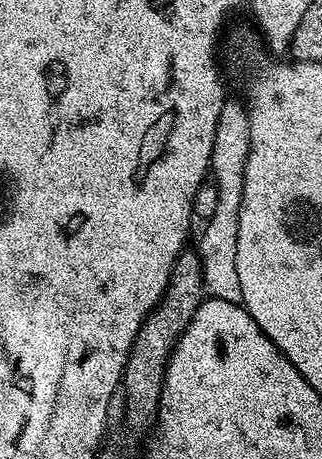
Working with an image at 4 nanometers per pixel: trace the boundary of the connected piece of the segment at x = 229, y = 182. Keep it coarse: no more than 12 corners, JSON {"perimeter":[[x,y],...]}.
{"perimeter":[[224,99],[209,172],[215,213],[199,236],[203,290],[240,303],[237,230],[249,114]]}

